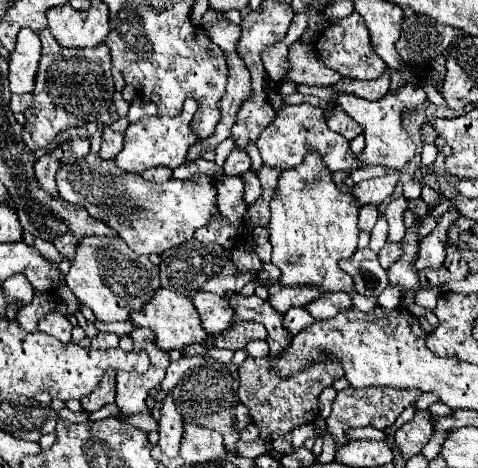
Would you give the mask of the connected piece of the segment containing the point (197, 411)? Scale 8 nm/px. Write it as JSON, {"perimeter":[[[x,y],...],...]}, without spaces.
{"perimeter":[[[206,350],[202,352],[202,362],[194,368],[190,368],[180,382],[174,386],[172,390],[172,398],[174,404],[178,408],[178,414],[184,418],[184,422],[192,422],[192,424],[200,424],[212,430],[218,430],[224,438],[224,446],[228,452],[236,452],[236,442],[240,438],[240,434],[234,430],[234,410],[238,404],[238,386],[240,386],[240,378],[238,378],[238,366],[228,362],[222,364],[218,360],[212,360],[206,356]]]}

